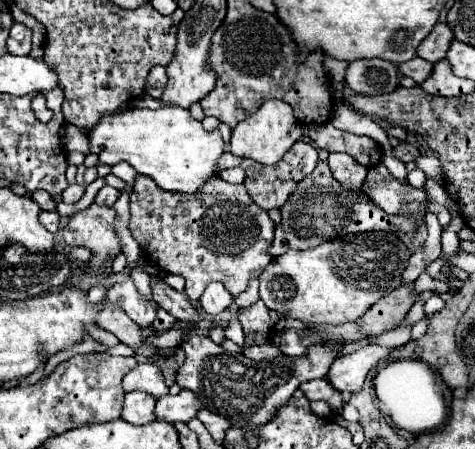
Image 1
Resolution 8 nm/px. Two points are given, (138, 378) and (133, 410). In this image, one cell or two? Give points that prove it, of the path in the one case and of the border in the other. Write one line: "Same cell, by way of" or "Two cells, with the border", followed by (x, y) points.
Two cells, with the border (125, 392), (141, 390), (142, 392), (151, 394), (154, 398), (157, 399)

